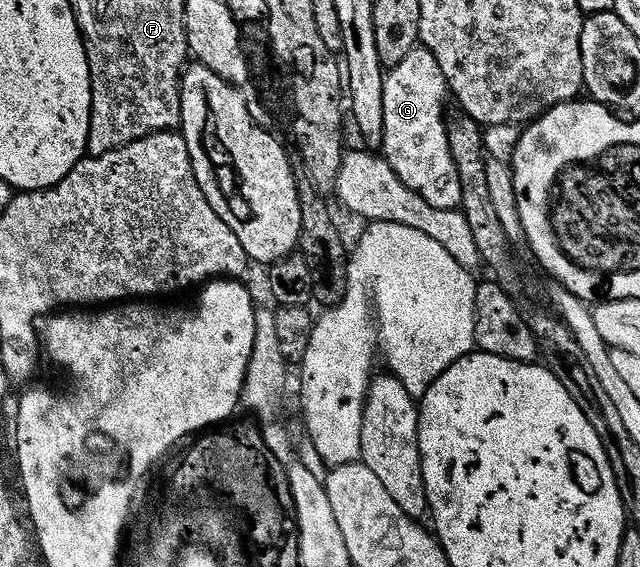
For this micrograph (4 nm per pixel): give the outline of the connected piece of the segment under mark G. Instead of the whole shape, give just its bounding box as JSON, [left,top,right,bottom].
[381,45,461,209]

